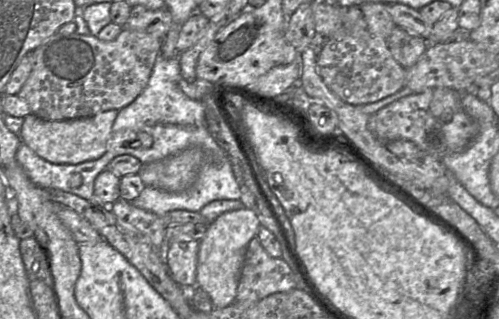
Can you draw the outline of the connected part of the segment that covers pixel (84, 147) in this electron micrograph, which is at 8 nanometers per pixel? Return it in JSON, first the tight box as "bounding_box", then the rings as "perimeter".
{"bounding_box":[21,110,119,164],"perimeter":[[[119,110],[99,112],[87,118],[50,121],[30,113],[24,118],[21,141],[38,156],[54,164],[80,164],[99,159],[107,150]]]}

